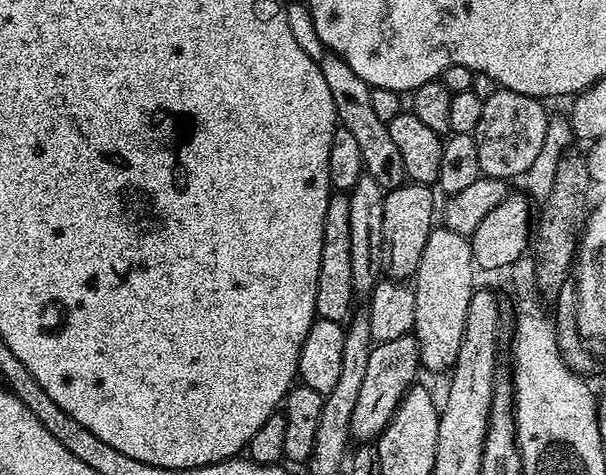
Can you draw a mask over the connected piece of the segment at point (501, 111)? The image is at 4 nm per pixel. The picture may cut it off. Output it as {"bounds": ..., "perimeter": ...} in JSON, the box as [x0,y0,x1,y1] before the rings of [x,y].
{"bounds":[472,88,550,179],"perimeter":[[[499,88],[483,104],[479,124],[472,132],[479,148],[479,168],[487,178],[520,179],[535,164],[539,148],[543,148],[543,136],[547,136],[550,115],[545,114],[546,103],[519,92]]]}

